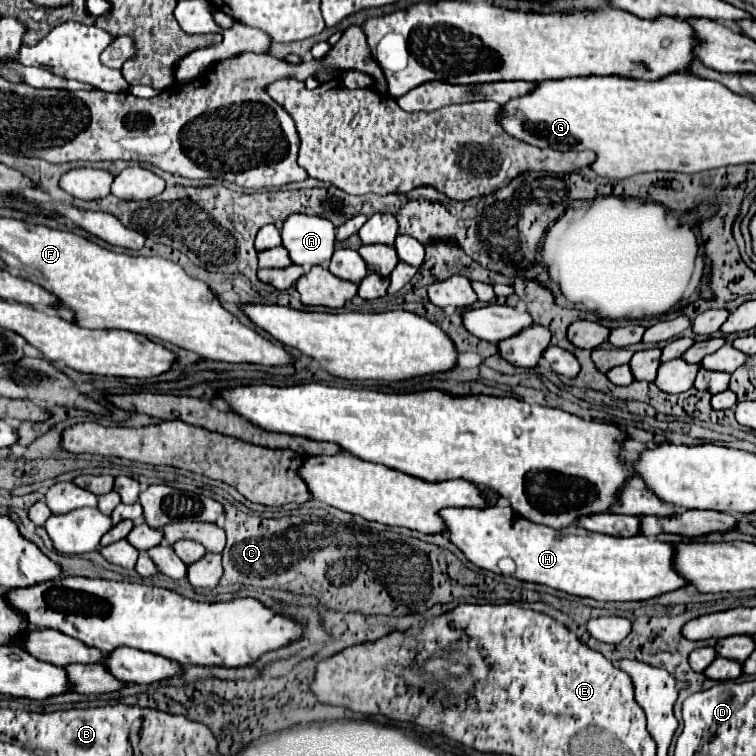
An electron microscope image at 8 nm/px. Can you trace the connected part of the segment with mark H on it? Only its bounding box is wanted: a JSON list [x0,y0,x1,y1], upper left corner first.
[440,503,686,601]

